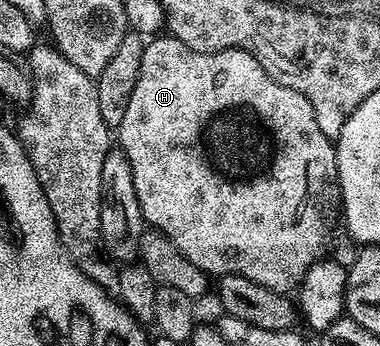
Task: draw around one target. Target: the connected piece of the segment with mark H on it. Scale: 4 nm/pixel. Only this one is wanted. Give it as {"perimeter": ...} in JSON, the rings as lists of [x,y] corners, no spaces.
{"perimeter":[[[160,34],[149,39],[142,54],[142,70],[138,70],[138,82],[134,82],[134,94],[130,94],[130,103],[123,115],[118,135],[119,151],[130,162],[130,174],[134,174],[134,190],[138,190],[138,206],[142,206],[145,225],[170,238],[177,250],[187,260],[194,262],[198,270],[207,272],[209,277],[241,275],[260,287],[288,294],[299,289],[306,270],[310,270],[310,266],[314,266],[325,255],[342,216],[335,143],[328,140],[326,134],[322,134],[310,102],[306,102],[306,98],[298,94],[298,90],[290,90],[290,86],[274,82],[274,78],[270,78],[270,74],[262,70],[258,58],[254,58],[249,52],[240,48],[221,52],[190,50],[190,46],[178,42],[171,34]]]}

